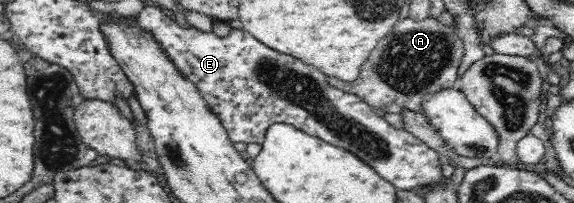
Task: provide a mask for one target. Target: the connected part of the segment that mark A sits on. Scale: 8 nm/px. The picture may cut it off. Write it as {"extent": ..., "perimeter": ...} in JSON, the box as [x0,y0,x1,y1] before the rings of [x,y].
{"extent":[327,16,464,116],"perimeter":[[[440,16],[422,21],[407,17],[396,22],[394,30],[380,40],[354,82],[334,77],[327,79],[332,86],[358,95],[373,108],[402,116],[406,111],[425,116],[423,98],[426,94],[453,88],[464,51],[464,43],[456,27],[440,22]]]}

